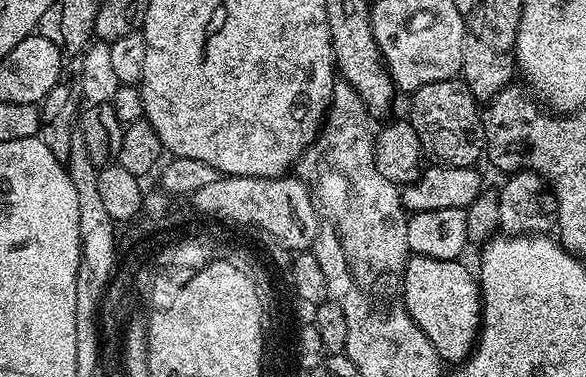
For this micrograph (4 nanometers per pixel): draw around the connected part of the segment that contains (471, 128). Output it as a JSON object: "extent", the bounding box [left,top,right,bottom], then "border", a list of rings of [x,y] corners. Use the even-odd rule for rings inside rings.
{"extent":[411,79,487,167],"border":[[[461,79],[438,81],[422,85],[411,97],[411,126],[417,131],[417,139],[423,144],[423,152],[440,165],[453,167],[475,167],[485,157],[487,140],[483,126],[480,102],[469,91]]]}

